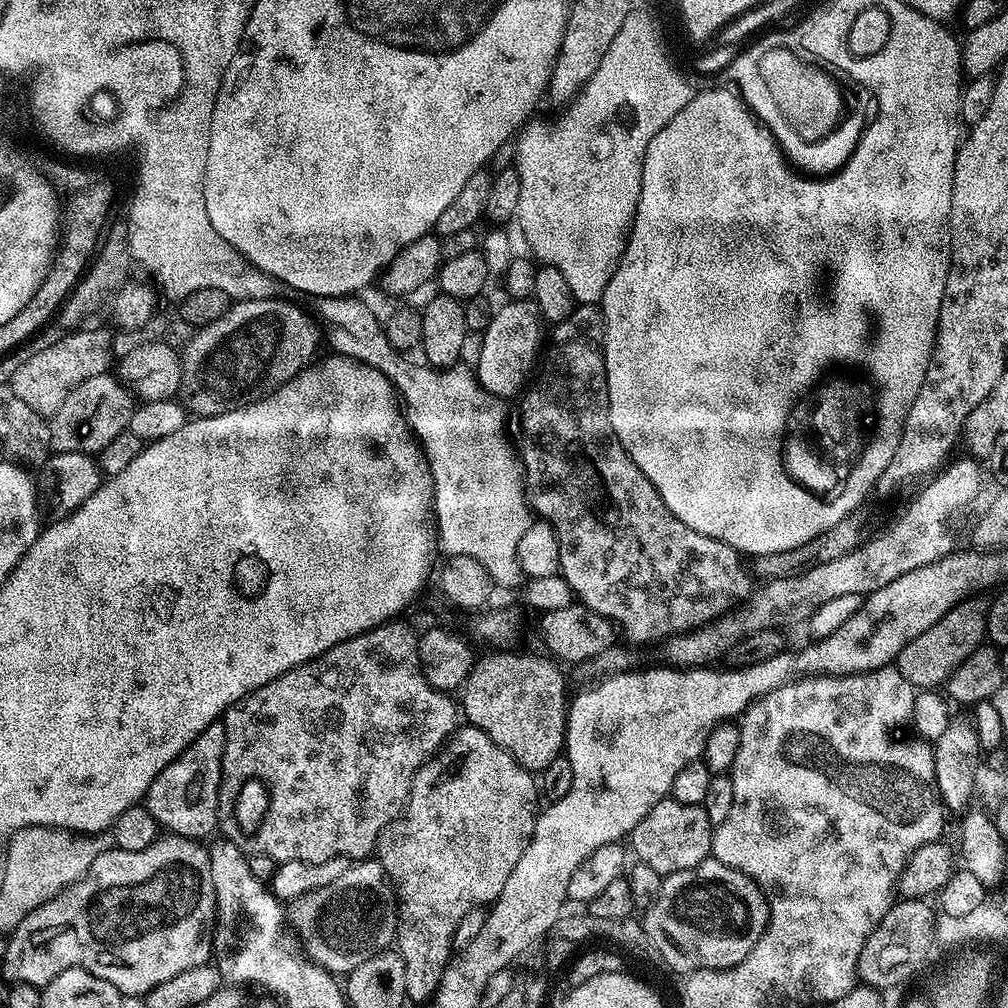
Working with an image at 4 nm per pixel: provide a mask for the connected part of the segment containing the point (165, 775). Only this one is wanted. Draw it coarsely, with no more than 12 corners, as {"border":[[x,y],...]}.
{"border":[[223,723],[150,782],[146,807],[165,833],[217,831]]}

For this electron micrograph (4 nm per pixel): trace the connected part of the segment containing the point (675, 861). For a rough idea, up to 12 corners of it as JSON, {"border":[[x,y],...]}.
{"border":[[665,798],[630,837],[663,878],[709,859],[703,806]]}

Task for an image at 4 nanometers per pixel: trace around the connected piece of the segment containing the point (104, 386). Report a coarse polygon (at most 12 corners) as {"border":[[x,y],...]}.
{"border":[[87,378],[51,417],[51,451],[98,454],[127,429],[133,393]]}

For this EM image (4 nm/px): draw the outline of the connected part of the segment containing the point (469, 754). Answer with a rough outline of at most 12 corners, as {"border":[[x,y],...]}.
{"border":[[457,727],[374,853],[406,994],[532,840],[537,777]]}

